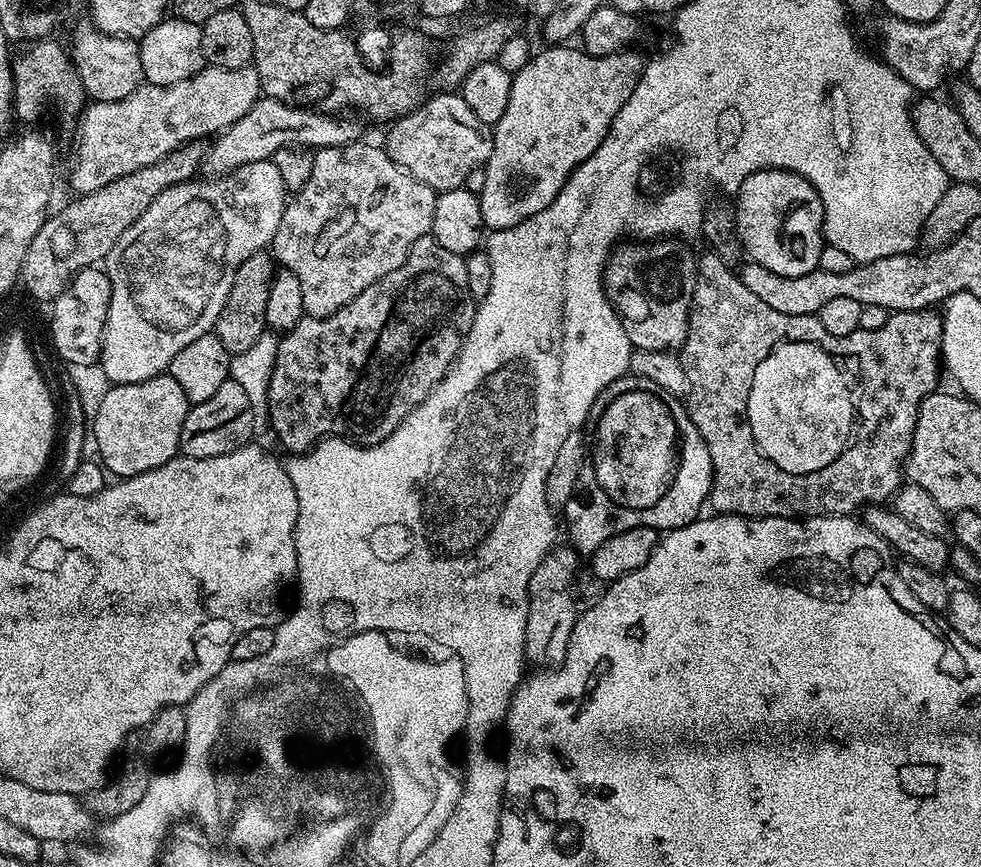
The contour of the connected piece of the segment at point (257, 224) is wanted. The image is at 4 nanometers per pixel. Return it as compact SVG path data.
M259 160L236 168L233 172L226 173L225 176L204 179L205 181L200 179L193 178L184 184L170 186L162 194L158 194L158 198L150 202L151 208L154 208L150 214L162 220L164 216L176 212L180 208L180 202L188 202L188 198L194 198L194 194L198 194L200 198L206 198L206 206L213 204L216 207L216 218L220 224L224 224L222 228L226 228L226 238L222 240L224 242L224 270L228 272L228 276L234 276L238 266L242 266L242 262L246 262L250 254L265 251L271 245L274 234L278 230L278 222L282 222L286 203L286 189L282 182L282 174L278 174L278 166L274 166L271 160Z

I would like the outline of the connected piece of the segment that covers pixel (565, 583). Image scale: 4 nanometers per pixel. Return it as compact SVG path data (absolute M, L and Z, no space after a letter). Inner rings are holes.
M557 546L534 570L528 587L528 613L526 614L526 638L524 658L529 665L540 670L551 670L563 662L568 653L568 643L576 625L578 607L572 597L572 579L576 576L578 553L571 546Z

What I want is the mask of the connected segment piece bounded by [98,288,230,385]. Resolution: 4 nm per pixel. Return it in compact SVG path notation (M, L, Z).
M112 288L110 310L106 314L104 337L100 347L98 367L104 372L109 385L129 384L130 382L146 382L150 378L167 373L170 362L182 346L190 346L194 338L209 335L215 329L218 318L226 306L226 298L230 290L218 290L210 304L204 310L204 320L198 328L182 332L182 334L164 334L160 330L138 330L138 318L130 318L130 298L126 292L118 292L120 288Z

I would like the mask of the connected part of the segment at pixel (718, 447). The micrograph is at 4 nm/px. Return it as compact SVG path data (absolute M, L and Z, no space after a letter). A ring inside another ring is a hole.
M708 250L705 251L705 256L702 255L696 261L696 285L694 286L694 294L692 295L692 305L690 306L690 314L688 315L688 333L686 334L686 342L684 343L684 347L679 349L678 355L680 357L680 365L684 367L684 373L686 374L686 382L688 383L688 390L686 393L686 407L688 409L688 413L690 414L690 418L694 422L694 426L698 430L698 434L702 438L702 442L706 442L706 450L710 454L710 462L712 463L712 494L710 497L710 508L712 504L711 511L716 514L723 514L726 516L753 516L755 520L761 520L762 518L778 518L779 516L786 516L789 518L807 518L809 516L852 516L853 514L859 513L861 510L869 507L869 506L884 506L891 501L892 497L896 495L896 491L899 490L902 481L906 476L906 465L908 462L908 455L910 454L910 450L912 449L912 439L914 438L914 426L918 422L918 410L922 406L922 402L924 399L930 395L931 392L937 391L938 385L936 384L940 380L940 372L942 376L942 353L940 351L940 347L942 346L942 330L944 329L944 318L943 315L939 311L936 310L925 310L922 312L893 312L889 315L888 320L884 325L879 326L878 329L866 330L859 328L857 332L854 334L846 334L845 336L835 336L834 334L830 334L830 330L826 330L826 326L822 326L822 322L820 321L819 315L814 316L795 316L794 314L778 314L778 310L773 310L771 306L766 306L766 302L762 302L762 298L758 298L754 293L750 290L746 290L746 286L742 286L742 282L740 281L739 275L733 269L730 269L726 266L726 262L722 262L722 258L718 258L716 253ZM782 338L790 338L790 340L818 340L818 342L822 342L828 350L832 348L832 350L838 350L838 352L844 352L844 390L846 390L846 394L848 394L848 402L850 402L850 426L848 426L848 442L846 442L846 450L844 450L844 456L842 456L842 460L840 462L834 462L834 464L830 464L826 470L822 470L822 472L818 472L818 474L814 474L814 476L798 476L798 478L792 478L792 476L784 476L784 474L780 474L780 472L776 472L776 468L772 466L772 464L768 464L768 462L764 462L758 454L756 454L756 450L754 450L754 446L752 446L752 438L750 438L750 430L748 430L748 426L746 426L746 422L744 422L744 404L736 404L736 402L742 402L744 400L744 396L746 396L746 390L748 390L748 382L750 380L754 380L756 378L756 374L758 374L758 370L762 368L762 360L764 360L764 356L770 352L768 348L774 344L774 340L782 340Z

